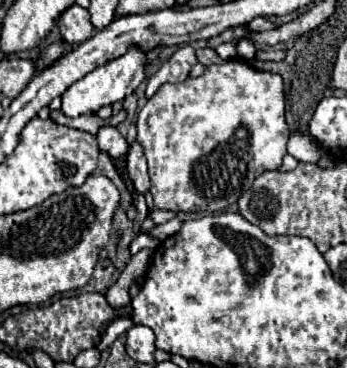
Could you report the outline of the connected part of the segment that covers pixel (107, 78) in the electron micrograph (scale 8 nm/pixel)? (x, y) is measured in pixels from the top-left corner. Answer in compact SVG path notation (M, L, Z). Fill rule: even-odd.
M129 46L129 50L123 56L115 58L115 60L109 60L107 64L97 66L95 70L91 70L79 82L75 82L73 86L67 88L67 92L63 94L61 112L65 116L77 118L81 114L93 114L101 106L123 100L125 96L129 96L145 80L145 56L147 54L139 46Z

